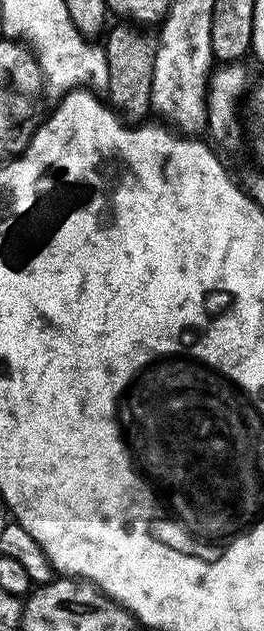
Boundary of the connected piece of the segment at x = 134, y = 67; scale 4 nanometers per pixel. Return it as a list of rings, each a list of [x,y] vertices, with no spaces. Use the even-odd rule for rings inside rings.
[[[128,21],[117,22],[112,32],[107,32],[108,40],[102,43],[109,65],[109,85],[106,99],[125,120],[140,121],[144,114],[152,111],[152,86],[154,85],[154,57],[156,56],[156,39],[148,36],[147,30]]]

